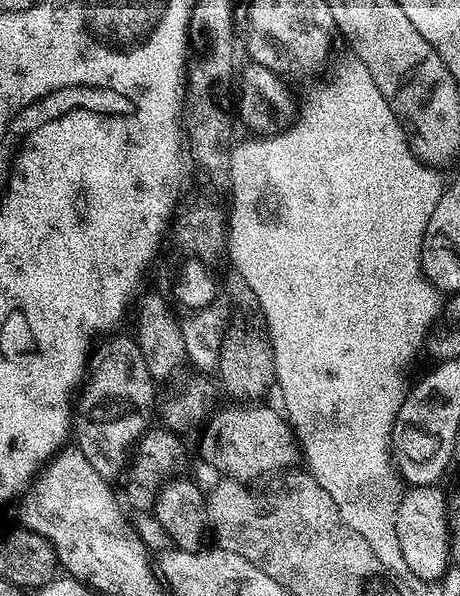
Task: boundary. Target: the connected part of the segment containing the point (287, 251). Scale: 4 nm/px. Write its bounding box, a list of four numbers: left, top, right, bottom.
[228,68,444,580]

